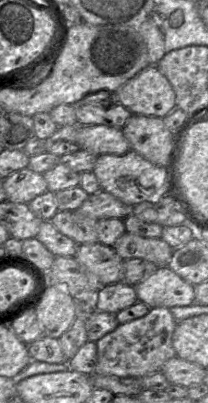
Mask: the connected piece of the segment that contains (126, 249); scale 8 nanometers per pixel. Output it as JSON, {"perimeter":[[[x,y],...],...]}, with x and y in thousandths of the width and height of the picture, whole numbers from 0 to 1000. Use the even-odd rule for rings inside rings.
{"perimeter":[[[601,576],[543,608],[548,620],[591,643],[692,643],[750,663],[808,663],[832,615],[774,591],[697,591]]]}

